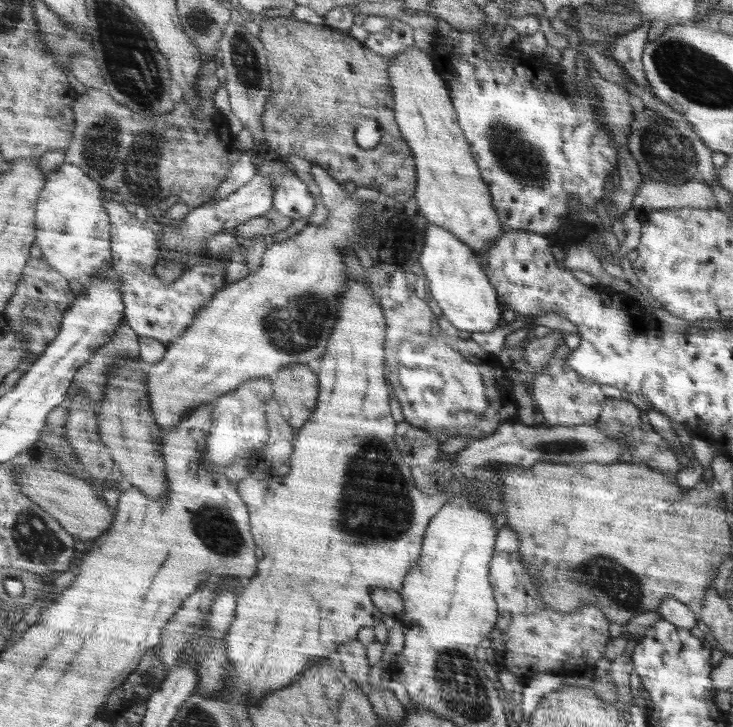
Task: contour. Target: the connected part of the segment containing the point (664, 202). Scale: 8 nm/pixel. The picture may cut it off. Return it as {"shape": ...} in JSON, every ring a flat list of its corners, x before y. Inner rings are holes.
{"shape":[[699,177,680,185,666,185,654,179,642,178,642,185,633,198,633,210,656,210,656,208,717,208,712,190]]}

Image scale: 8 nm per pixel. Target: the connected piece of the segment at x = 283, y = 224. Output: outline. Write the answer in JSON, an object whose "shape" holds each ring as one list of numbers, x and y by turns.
{"shape":[[274,207,262,216,247,220,234,229,235,235,252,238,260,235,276,236,281,230,288,228,293,223,291,218,284,216]]}

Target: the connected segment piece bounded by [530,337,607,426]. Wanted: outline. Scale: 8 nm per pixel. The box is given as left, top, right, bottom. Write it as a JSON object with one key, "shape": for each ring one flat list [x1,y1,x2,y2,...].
{"shape":[[561,338,560,346,554,350,548,364,541,368,530,383,533,400,542,412,542,416,551,426,576,426,580,424,597,424,598,416,603,411,604,400,607,399,600,384,578,374,573,368,565,364,567,354,571,349]]}

